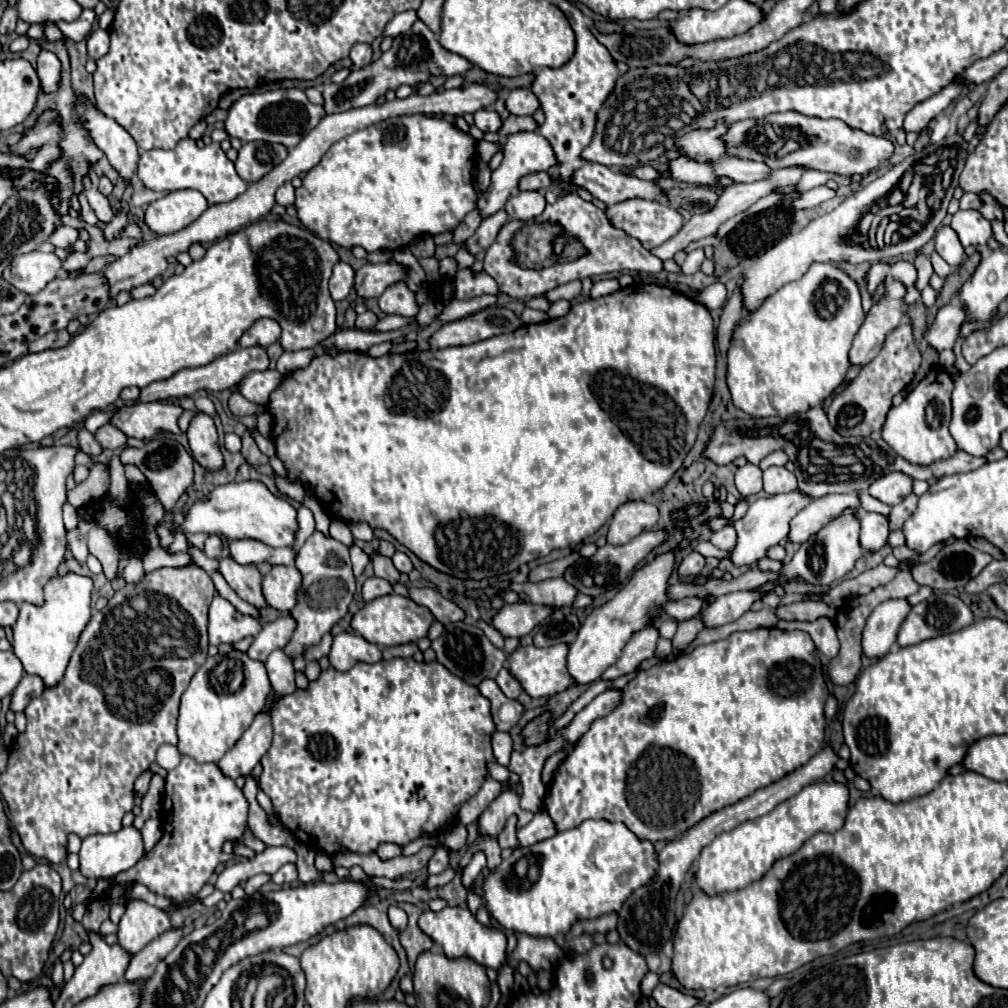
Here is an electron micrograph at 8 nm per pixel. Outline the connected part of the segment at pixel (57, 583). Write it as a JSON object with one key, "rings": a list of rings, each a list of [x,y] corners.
{"rings":[[[68,572],[64,576],[56,574],[44,586],[44,604],[20,604],[20,614],[14,624],[14,654],[20,658],[28,674],[42,676],[46,686],[54,686],[64,676],[68,660],[76,648],[80,632],[90,620],[90,596],[92,578]]]}

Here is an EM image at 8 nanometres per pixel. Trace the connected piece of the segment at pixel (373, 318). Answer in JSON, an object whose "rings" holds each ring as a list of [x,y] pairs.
{"rings":[[[366,310],[364,314],[358,316],[358,320],[356,320],[356,328],[360,328],[360,330],[372,330],[372,328],[376,326],[376,322],[378,322],[378,316],[376,316],[374,312]]]}

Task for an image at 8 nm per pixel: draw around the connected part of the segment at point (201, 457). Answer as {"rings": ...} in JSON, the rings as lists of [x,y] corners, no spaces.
{"rings":[[[196,412],[194,418],[190,420],[190,426],[188,426],[186,434],[188,434],[192,458],[204,470],[216,470],[224,464],[220,448],[218,448],[216,426],[214,426],[214,420],[208,414]]]}

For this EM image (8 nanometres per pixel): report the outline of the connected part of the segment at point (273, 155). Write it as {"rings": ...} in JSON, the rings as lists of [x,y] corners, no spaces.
{"rings":[[[248,142],[238,150],[238,158],[234,162],[236,172],[248,184],[258,182],[266,176],[276,164],[286,158],[288,150],[282,144],[264,144],[264,142]]]}

